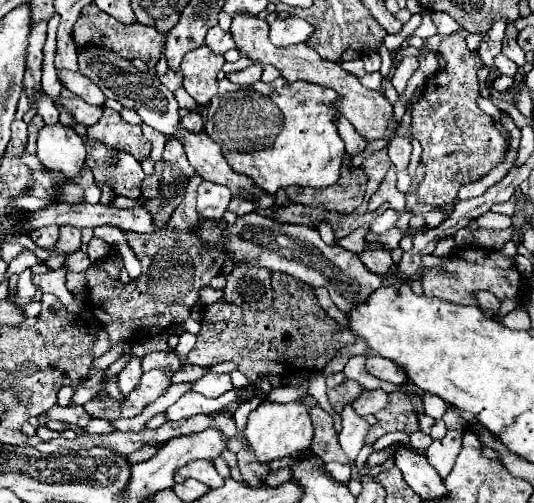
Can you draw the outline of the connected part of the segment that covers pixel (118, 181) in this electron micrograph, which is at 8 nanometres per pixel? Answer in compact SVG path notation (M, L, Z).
M84 137L86 165L96 183L104 183L114 189L116 195L136 199L140 195L142 179L146 177L140 163L126 151L116 151L100 143L98 139Z

